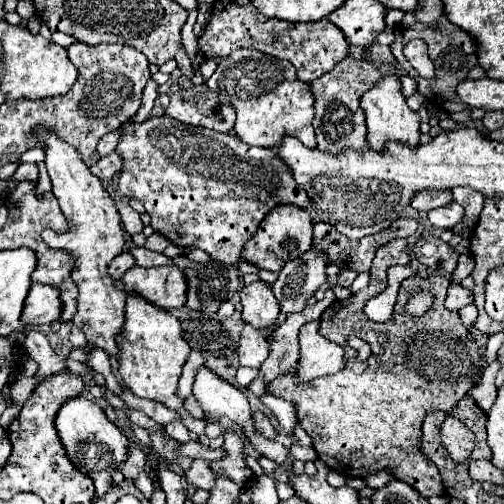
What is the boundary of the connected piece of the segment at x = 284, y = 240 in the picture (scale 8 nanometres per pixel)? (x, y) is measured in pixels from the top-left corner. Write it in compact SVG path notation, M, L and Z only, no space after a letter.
M278 204L272 208L266 218L260 222L256 234L246 242L242 258L256 264L258 268L266 268L272 272L280 272L288 260L300 258L304 252L312 248L312 216L298 206Z

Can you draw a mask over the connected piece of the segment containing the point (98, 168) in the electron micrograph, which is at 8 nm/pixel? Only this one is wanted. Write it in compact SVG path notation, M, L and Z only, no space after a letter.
M110 152L108 156L100 158L100 162L96 162L90 170L94 176L102 178L102 180L110 180L114 176L118 176L124 168L124 158L118 152Z

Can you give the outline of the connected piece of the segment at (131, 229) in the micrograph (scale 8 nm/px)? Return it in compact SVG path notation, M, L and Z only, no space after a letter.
M118 202L116 204L118 212L120 212L120 218L122 218L122 224L124 224L124 230L132 236L132 234L140 234L144 230L144 224L140 220L140 214L136 210L132 210L132 206L128 202Z

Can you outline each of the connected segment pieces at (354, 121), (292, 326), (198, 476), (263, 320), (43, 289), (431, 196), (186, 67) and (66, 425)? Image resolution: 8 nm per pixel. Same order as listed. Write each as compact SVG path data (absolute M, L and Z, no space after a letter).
M348 56L334 70L330 70L328 74L324 74L322 78L310 84L316 98L314 130L316 130L316 142L320 150L330 150L330 154L336 154L338 150L348 150L348 148L364 150L368 146L366 118L364 118L364 110L360 108L360 98L366 90L370 90L370 86L378 82L380 76L382 74L374 64Z
M324 298L322 302L316 302L314 306L304 308L300 314L290 314L282 326L278 326L274 330L274 334L268 340L268 348L270 354L268 358L260 364L258 368L258 376L248 384L248 390L256 396L262 396L266 392L266 386L272 378L288 372L296 362L298 362L298 330L302 326L302 322L312 320L312 318L320 318L320 314L324 312L324 308L328 308L328 300Z
M194 460L190 470L186 472L186 482L196 486L196 488L202 488L202 490L212 490L214 488L214 472L208 468L208 462L206 460Z
M256 280L248 286L244 286L240 290L240 298L242 298L244 322L248 322L256 328L272 324L280 314L280 306L272 292L272 286L264 280Z
M34 284L30 288L30 296L26 298L26 306L22 312L22 320L30 326L50 324L60 320L62 316L62 296L54 286Z
M424 190L420 194L416 194L410 202L410 206L418 212L428 212L432 208L438 208L438 206L446 206L448 202L452 200L452 194L450 192L434 192L434 190Z
M183 48L175 54L174 59L178 63L178 68L181 70L182 74L192 80L192 78L194 78L194 70L192 70L192 64L190 64L188 56L184 54Z
M84 396L66 400L56 412L54 420L58 438L68 454L68 460L84 474L88 474L96 484L96 494L106 494L112 484L112 472L124 462L128 454L128 438L106 418L102 408Z

